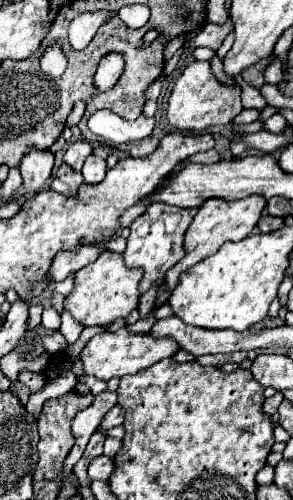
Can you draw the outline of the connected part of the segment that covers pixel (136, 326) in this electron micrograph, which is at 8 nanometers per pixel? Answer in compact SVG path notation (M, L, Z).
M149 314L149 317L140 318L139 321L127 326L127 329L133 333L149 333L157 319Z

